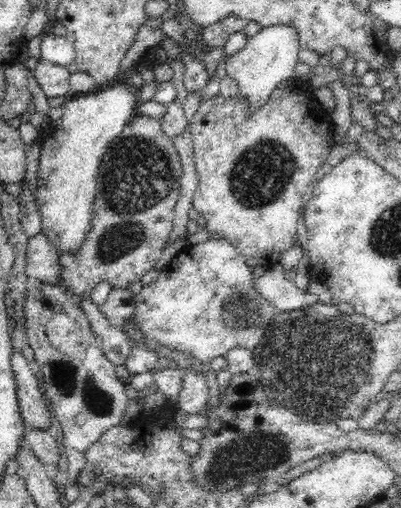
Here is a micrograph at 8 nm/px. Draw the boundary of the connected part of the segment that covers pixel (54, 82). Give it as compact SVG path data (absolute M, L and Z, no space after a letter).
M39 60L34 72L35 79L47 97L67 96L70 92L72 75L65 67Z

